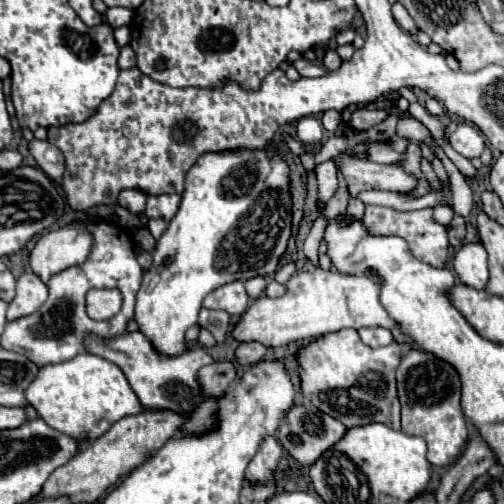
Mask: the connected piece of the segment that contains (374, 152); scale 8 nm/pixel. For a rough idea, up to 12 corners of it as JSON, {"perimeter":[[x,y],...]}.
{"perimeter":[[369,143],[375,163],[401,163],[403,155],[387,143]]}

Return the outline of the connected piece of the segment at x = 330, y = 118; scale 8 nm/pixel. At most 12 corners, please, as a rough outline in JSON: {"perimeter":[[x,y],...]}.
{"perimeter":[[337,111],[323,113],[323,127],[329,133],[337,131],[341,113]]}

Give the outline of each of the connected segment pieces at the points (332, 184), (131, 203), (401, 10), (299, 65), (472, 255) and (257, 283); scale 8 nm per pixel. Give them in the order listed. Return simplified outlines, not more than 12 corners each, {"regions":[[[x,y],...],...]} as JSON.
{"regions":[[[331,159],[315,167],[319,201],[325,203],[337,189],[337,167]],[[125,189],[119,195],[119,205],[133,215],[145,211],[145,193]],[[401,3],[393,5],[393,17],[407,33],[417,37],[417,25]],[[307,59],[293,65],[301,77],[323,77],[327,69]],[[479,241],[465,243],[453,259],[459,279],[485,289],[487,251]],[[265,277],[245,281],[247,295],[257,299],[265,289]]]}

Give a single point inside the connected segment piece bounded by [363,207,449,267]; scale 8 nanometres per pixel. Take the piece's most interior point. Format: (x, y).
(428, 242)

